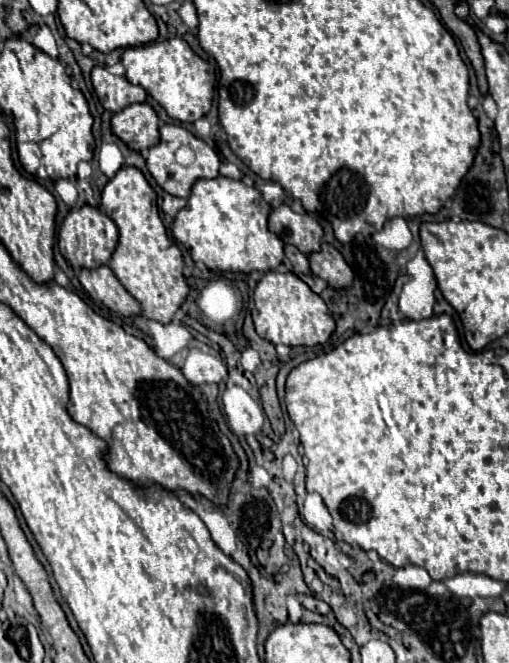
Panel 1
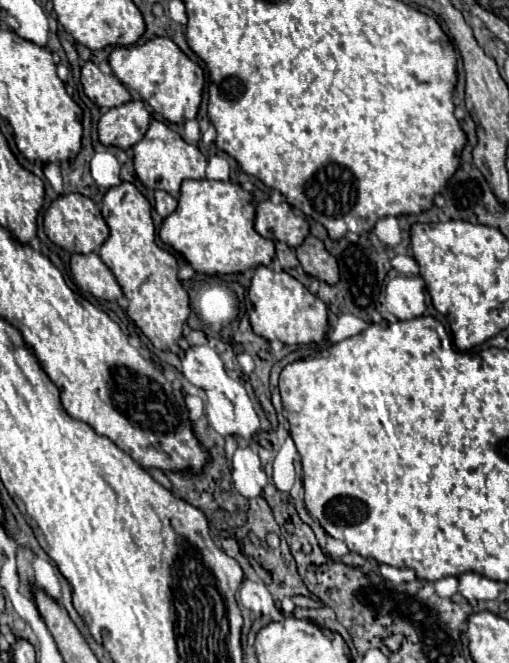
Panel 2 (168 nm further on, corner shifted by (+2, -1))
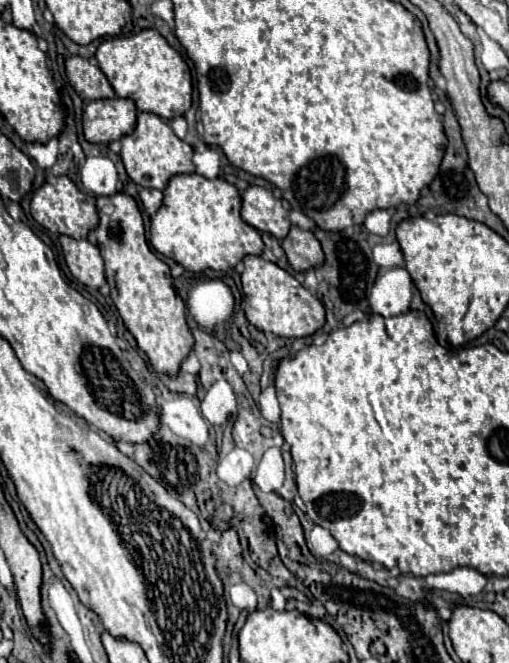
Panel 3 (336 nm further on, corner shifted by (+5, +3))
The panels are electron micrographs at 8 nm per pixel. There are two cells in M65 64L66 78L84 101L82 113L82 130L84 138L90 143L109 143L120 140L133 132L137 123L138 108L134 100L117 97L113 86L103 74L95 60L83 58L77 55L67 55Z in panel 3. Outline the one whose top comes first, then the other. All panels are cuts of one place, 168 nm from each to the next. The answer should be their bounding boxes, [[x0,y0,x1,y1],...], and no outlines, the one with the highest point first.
[[65,55,117,102],[82,97,138,143]]

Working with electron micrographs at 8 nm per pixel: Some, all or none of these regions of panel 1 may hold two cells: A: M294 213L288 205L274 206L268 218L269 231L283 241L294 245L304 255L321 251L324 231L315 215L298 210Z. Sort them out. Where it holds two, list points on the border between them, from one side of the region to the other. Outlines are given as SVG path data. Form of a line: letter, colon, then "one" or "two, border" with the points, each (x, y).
A: one

